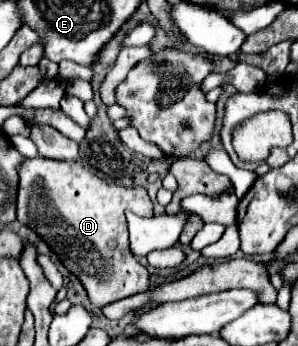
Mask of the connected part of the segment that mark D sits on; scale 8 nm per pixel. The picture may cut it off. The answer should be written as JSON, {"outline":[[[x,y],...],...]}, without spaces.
{"outline":[[[41,156],[29,158],[19,168],[19,196],[17,196],[17,220],[25,226],[31,226],[41,240],[57,254],[61,264],[75,274],[87,296],[95,308],[103,308],[115,300],[139,294],[149,290],[149,272],[141,266],[131,248],[129,248],[129,234],[127,234],[127,212],[139,216],[153,216],[153,202],[147,196],[147,190],[141,186],[125,188],[125,186],[111,186],[99,176],[91,174],[79,162],[55,162]]]}

